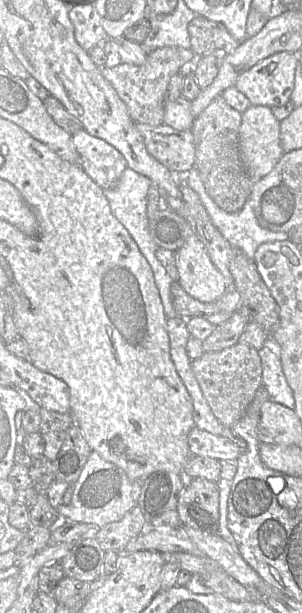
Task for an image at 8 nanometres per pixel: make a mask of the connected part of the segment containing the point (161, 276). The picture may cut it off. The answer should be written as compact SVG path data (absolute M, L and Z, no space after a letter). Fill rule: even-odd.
M126 167L119 181L114 187L102 190L104 196L108 200L112 214L127 229L130 236L137 244L140 252L150 265L166 317L174 318L178 317L178 315L173 308L170 287L175 281L167 274L163 265L156 258L155 253L159 247L156 245L149 232L149 220L147 217L147 195L150 185L151 180L149 178L133 171L129 167Z

